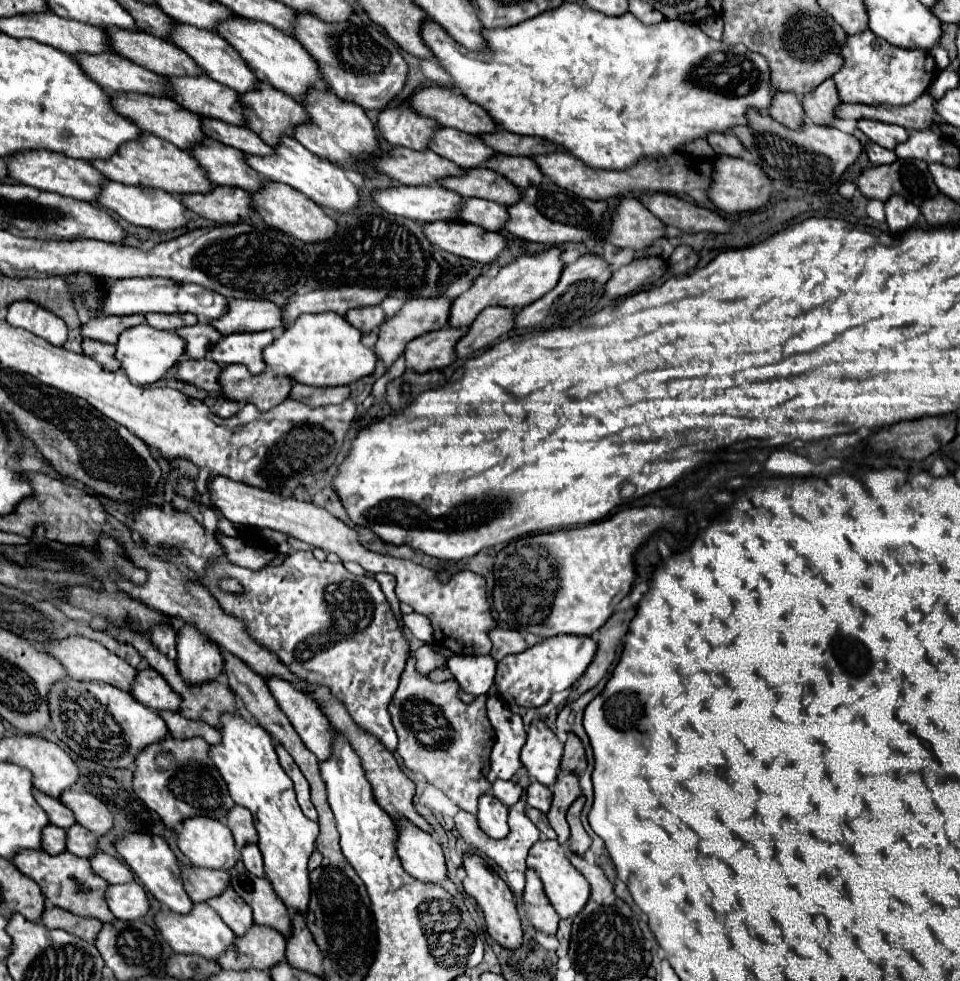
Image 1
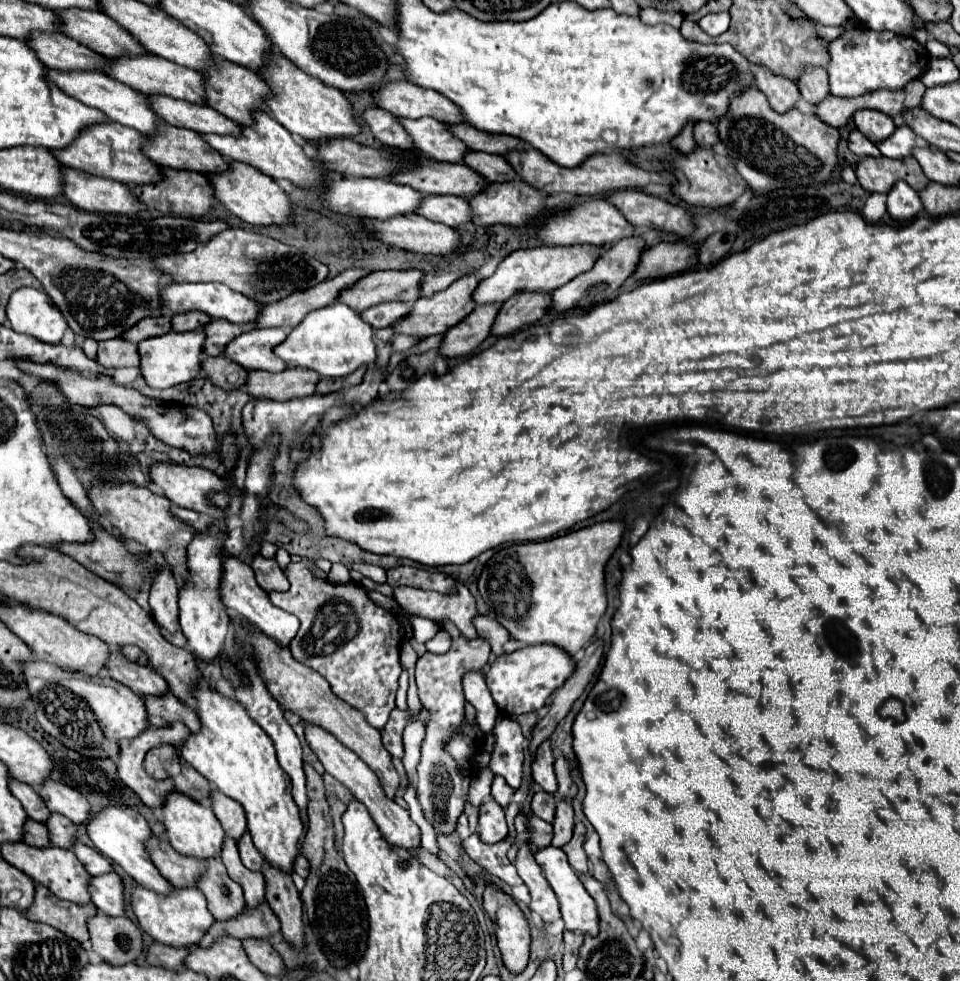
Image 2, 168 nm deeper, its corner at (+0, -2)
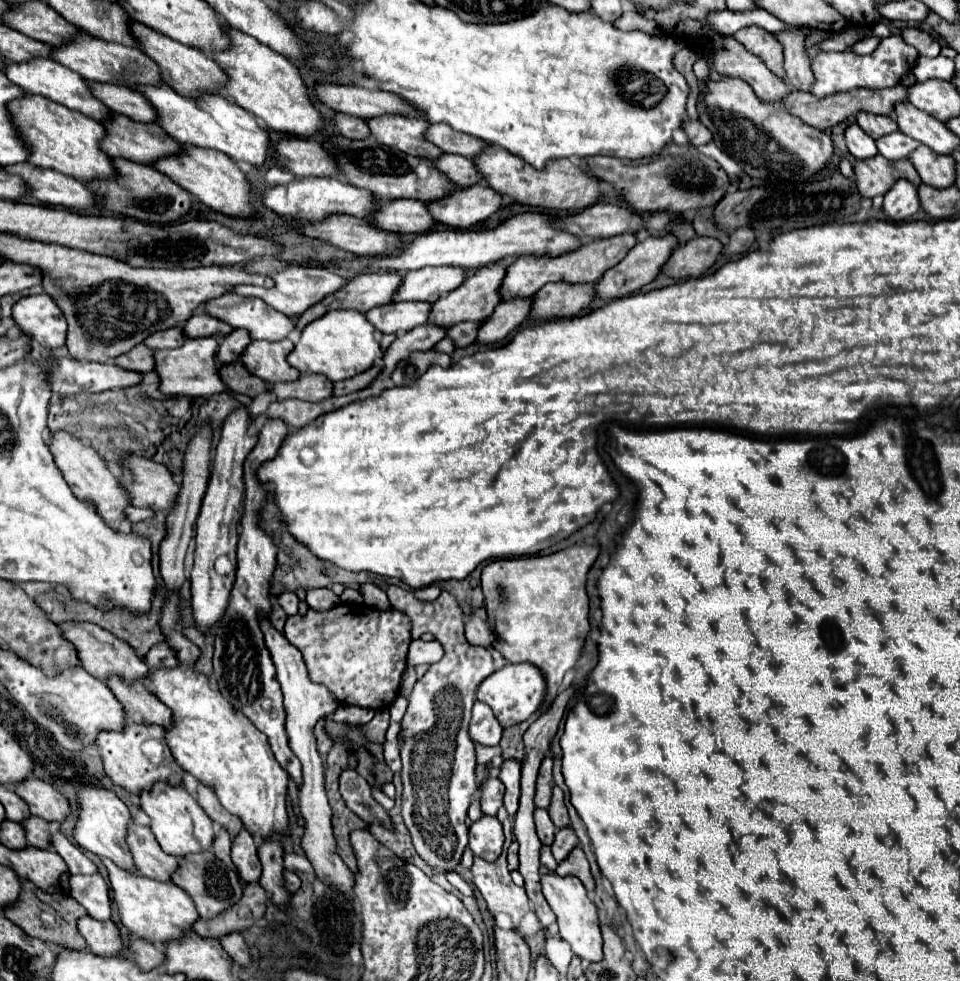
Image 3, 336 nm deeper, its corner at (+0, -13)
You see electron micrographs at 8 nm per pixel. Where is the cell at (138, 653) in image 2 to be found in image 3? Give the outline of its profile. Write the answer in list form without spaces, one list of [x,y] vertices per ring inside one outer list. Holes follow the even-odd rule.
[[[162,642],[150,648],[150,652],[144,656],[144,662],[150,670],[158,670],[158,668],[174,668],[178,664],[178,658],[174,650]]]

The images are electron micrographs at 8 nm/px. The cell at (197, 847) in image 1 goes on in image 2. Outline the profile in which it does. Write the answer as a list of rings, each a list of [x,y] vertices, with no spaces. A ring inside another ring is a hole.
[[[172,791],[170,795],[166,795],[166,801],[162,805],[162,817],[164,817],[168,841],[178,853],[192,855],[192,857],[198,857],[198,859],[218,857],[222,841],[224,841],[224,833],[222,833],[222,827],[218,825],[218,819],[214,817],[210,807],[200,805],[198,801],[186,797],[184,793]]]

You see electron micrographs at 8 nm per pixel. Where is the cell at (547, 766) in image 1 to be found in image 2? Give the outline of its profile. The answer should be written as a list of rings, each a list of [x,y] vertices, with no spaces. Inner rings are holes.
[[[544,741],[538,747],[536,761],[532,763],[532,777],[546,793],[556,791],[556,777],[554,777],[554,767],[552,765],[554,765],[552,747],[550,747],[550,741]]]

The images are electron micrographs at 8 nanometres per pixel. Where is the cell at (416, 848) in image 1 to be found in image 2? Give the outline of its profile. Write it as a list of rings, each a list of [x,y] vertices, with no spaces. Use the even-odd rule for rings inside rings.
[[[306,723],[306,741],[310,743],[312,751],[322,761],[326,773],[330,773],[332,777],[336,777],[360,803],[366,805],[370,817],[374,819],[374,823],[378,825],[378,829],[382,831],[382,835],[386,837],[386,841],[390,841],[396,847],[404,847],[408,851],[414,851],[414,849],[420,847],[420,829],[418,829],[418,825],[414,825],[414,821],[410,819],[410,815],[408,815],[406,809],[402,809],[400,805],[396,805],[392,799],[388,799],[384,795],[376,773],[372,773],[370,767],[364,761],[360,761],[350,749],[346,749],[330,733],[326,733],[324,729],[318,729],[318,727],[310,725],[310,723]]]

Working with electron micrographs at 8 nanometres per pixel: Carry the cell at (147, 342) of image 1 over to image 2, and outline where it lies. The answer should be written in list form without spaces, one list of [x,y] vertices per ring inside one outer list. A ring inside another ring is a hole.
[[[196,329],[196,331],[188,331],[188,333],[166,333],[162,337],[152,337],[146,339],[142,343],[138,343],[138,351],[142,353],[142,375],[146,379],[146,383],[154,389],[166,389],[178,383],[186,383],[192,381],[194,377],[200,375],[202,367],[200,367],[200,359],[202,359],[202,347],[204,347],[204,339],[206,333],[204,329]]]

